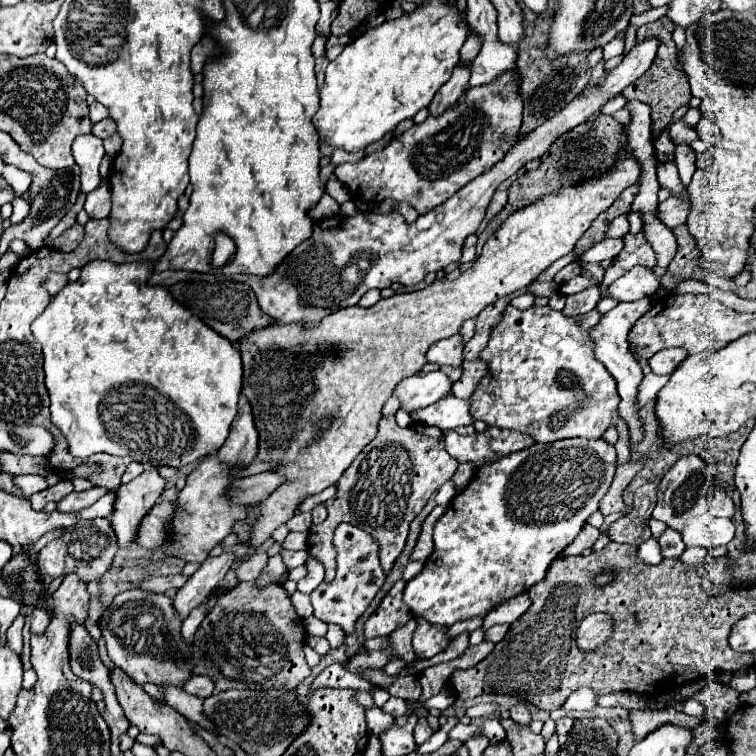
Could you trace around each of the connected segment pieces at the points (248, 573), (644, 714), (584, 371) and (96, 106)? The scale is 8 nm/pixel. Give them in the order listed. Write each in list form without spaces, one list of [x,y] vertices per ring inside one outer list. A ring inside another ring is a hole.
[[[255,551],[253,555],[249,555],[237,565],[235,575],[239,581],[251,581],[251,579],[257,579],[257,575],[263,571],[265,565],[267,565],[267,553]]]
[[[665,707],[665,709],[645,709],[645,711],[631,711],[631,723],[633,723],[633,733],[637,739],[645,739],[649,733],[663,725],[679,725],[685,729],[693,729],[701,723],[703,719],[683,715],[675,707]]]
[[[509,305],[501,323],[493,329],[489,345],[481,351],[481,359],[489,365],[489,371],[471,395],[473,419],[485,421],[489,427],[525,431],[537,443],[553,443],[569,437],[599,439],[609,425],[615,425],[619,433],[618,441],[614,445],[618,453],[617,465],[627,463],[631,459],[629,435],[625,421],[617,415],[617,385],[605,365],[599,363],[593,353],[591,329],[599,323],[601,317],[603,315],[597,309],[585,315],[565,317],[561,311],[553,311],[551,307],[533,305],[527,311],[519,311]],[[481,383],[489,383],[489,389],[485,389]]]
[[[94,102],[89,106],[89,118],[93,124],[109,115],[107,109],[100,103]]]

